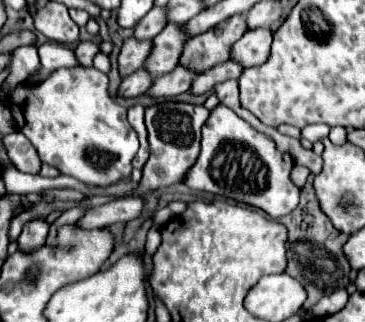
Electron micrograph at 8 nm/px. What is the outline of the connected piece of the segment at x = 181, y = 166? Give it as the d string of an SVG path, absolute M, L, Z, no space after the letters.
M160 102L152 108L146 108L150 158L142 168L142 180L139 182L139 188L127 196L141 196L148 190L158 190L182 182L200 154L200 128L204 126L206 120L208 120L208 110L204 106Z

